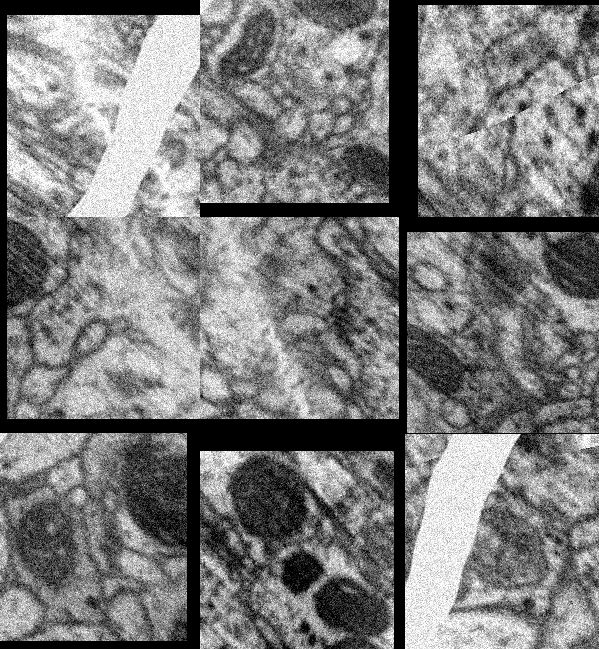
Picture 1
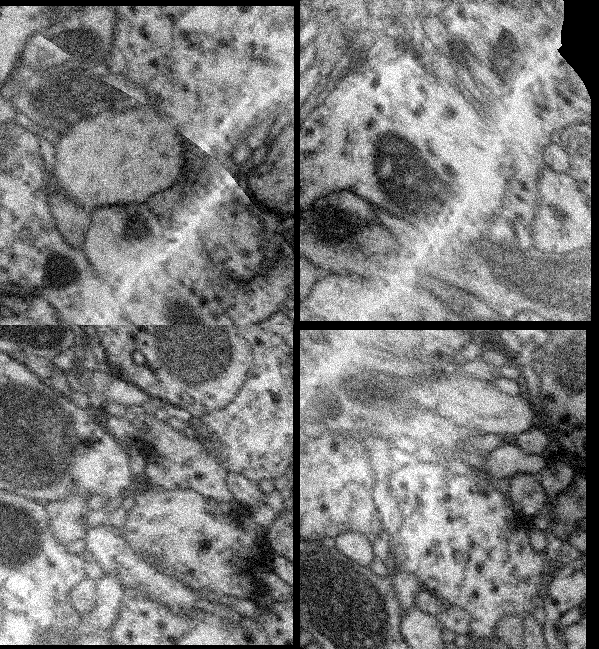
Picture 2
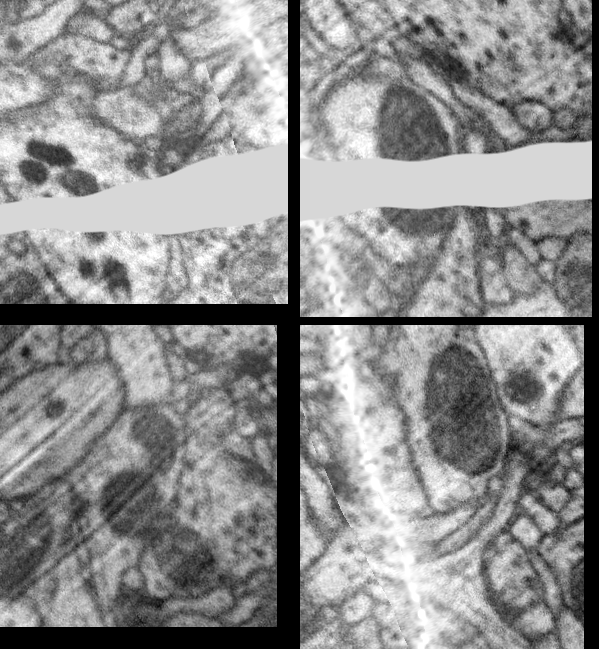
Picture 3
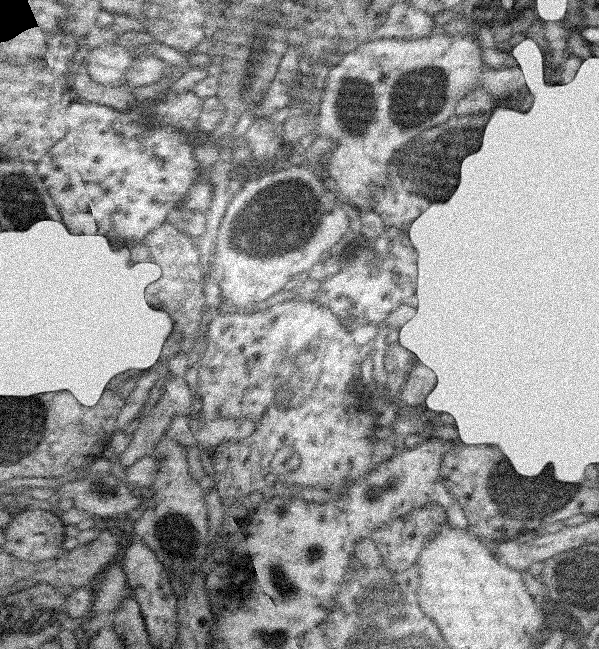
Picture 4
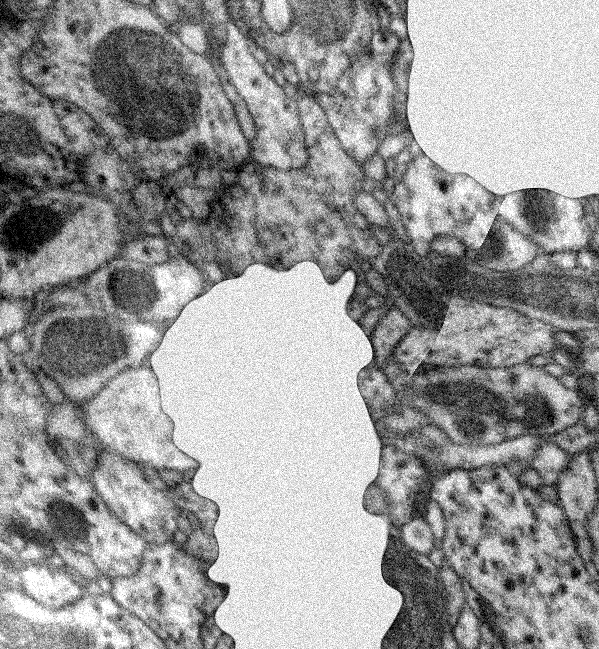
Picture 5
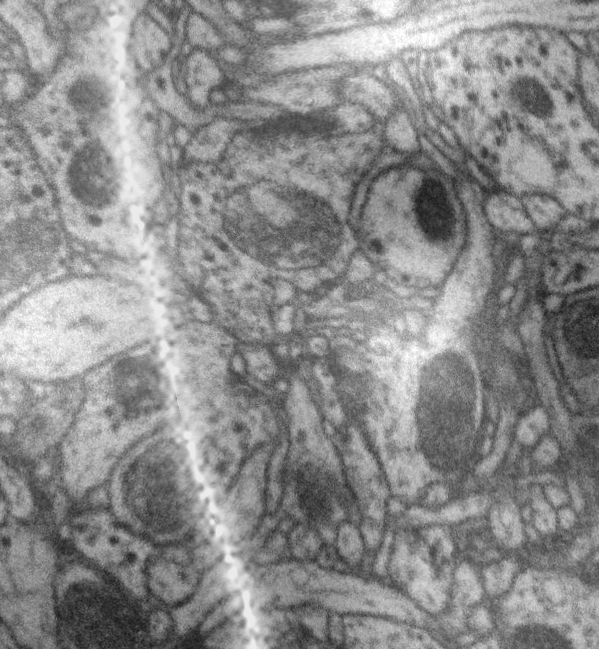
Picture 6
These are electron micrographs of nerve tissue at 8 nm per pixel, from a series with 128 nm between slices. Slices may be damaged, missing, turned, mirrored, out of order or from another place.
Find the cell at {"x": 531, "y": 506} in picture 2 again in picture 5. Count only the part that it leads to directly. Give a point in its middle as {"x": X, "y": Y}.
{"x": 577, "y": 493}

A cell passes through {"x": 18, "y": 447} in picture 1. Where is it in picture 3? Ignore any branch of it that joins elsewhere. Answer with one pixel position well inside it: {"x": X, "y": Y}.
{"x": 36, "y": 433}

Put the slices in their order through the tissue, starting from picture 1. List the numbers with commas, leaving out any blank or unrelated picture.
1, 4, 3, 6, 2, 5

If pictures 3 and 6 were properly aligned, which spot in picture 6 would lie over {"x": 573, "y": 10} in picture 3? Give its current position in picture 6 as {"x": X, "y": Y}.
{"x": 593, "y": 108}

